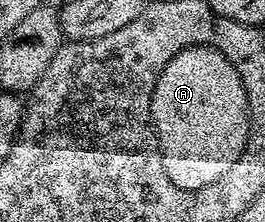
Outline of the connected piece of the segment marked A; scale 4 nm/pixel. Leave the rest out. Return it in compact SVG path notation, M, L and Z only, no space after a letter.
M211 45L180 51L155 84L152 112L167 177L179 189L200 191L227 175L248 136L244 84L228 57Z

